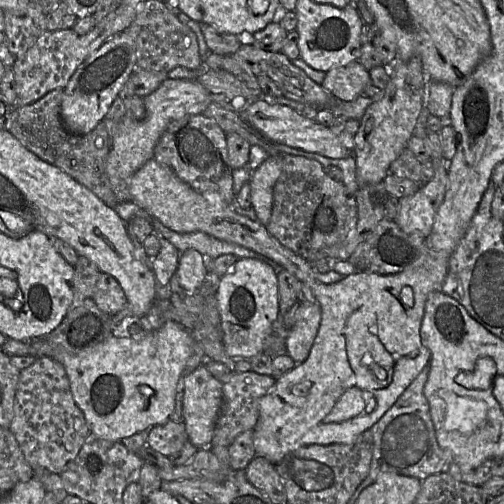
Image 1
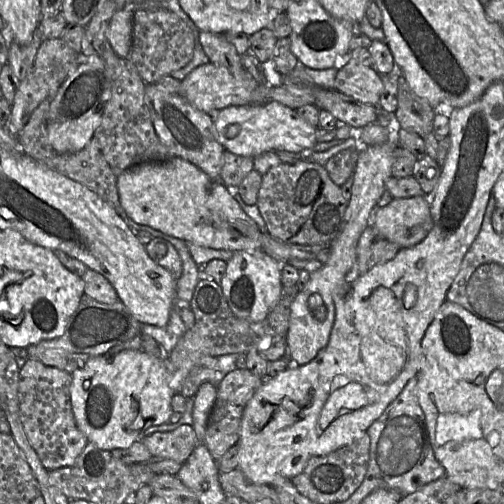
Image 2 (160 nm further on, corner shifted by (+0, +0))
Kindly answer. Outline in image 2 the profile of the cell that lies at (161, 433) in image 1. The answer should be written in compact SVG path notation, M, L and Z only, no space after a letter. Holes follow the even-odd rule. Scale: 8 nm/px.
M182 425L171 432L153 433L141 442L153 457L171 459L182 465L198 445L195 431L189 425Z

